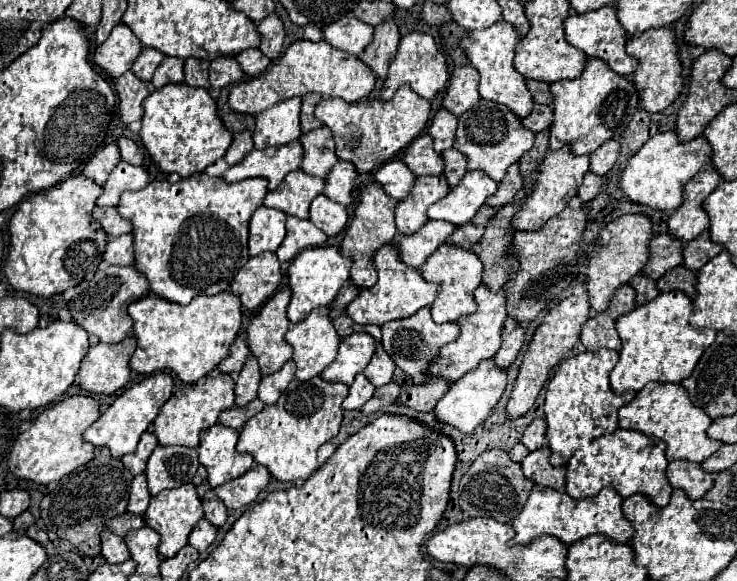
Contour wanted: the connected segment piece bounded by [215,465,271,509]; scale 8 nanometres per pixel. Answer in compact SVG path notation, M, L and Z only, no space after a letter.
M255 465L239 479L229 481L225 485L219 485L215 489L215 493L225 503L227 509L241 509L257 499L257 495L267 487L269 479L271 479L271 475L269 475L267 467Z

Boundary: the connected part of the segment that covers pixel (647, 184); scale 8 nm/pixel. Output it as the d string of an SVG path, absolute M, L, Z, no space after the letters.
M675 131L659 133L651 137L625 165L621 171L619 187L631 203L647 205L659 211L677 209L683 203L683 185L691 179L691 175L699 173L703 167L709 165L711 147L703 137L697 137L687 143L679 143Z

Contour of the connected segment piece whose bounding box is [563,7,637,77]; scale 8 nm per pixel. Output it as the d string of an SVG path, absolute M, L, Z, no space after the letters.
M601 7L591 13L569 15L563 23L563 29L565 29L567 43L579 47L579 51L583 51L589 59L593 59L593 57L603 59L611 67L611 71L615 71L617 75L623 75L623 77L629 77L631 71L635 71L637 59L633 59L625 53L625 31L615 17L615 7Z

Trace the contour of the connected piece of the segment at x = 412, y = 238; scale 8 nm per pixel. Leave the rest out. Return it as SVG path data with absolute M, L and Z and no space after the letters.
M429 221L415 235L403 235L393 245L399 253L399 259L409 267L421 267L425 259L439 247L457 227L447 221Z

